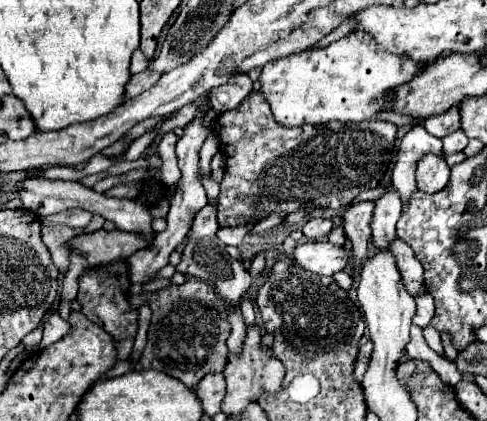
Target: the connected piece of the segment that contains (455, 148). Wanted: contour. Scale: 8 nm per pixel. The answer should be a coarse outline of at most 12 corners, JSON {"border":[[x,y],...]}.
{"border":[[464,132],[448,134],[444,154],[456,154],[466,148],[468,138]]}

